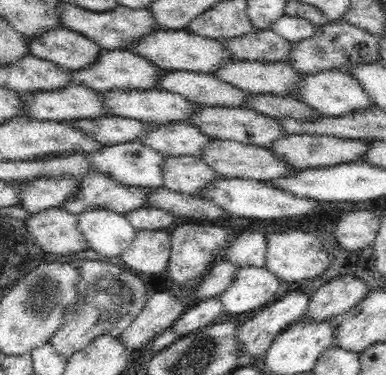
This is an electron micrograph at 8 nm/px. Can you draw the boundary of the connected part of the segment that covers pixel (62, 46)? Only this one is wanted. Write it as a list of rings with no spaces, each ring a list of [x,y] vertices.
[[[64,27],[55,28],[41,38],[29,40],[28,48],[29,54],[51,61],[70,73],[91,68],[103,51],[89,37]]]

